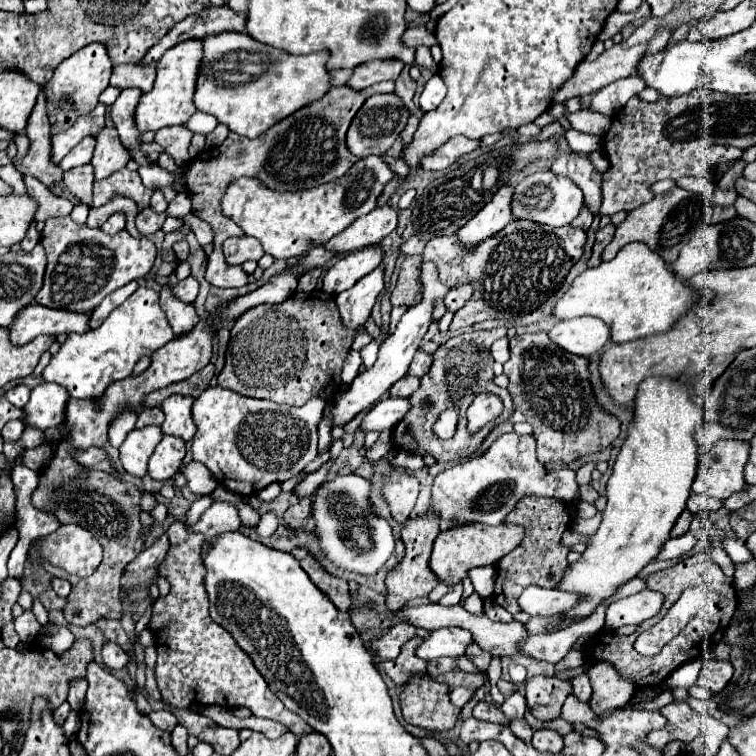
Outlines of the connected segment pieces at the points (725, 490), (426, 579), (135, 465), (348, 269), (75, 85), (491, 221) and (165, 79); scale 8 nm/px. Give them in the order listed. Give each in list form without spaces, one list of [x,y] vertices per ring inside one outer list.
[[[723,439],[715,443],[709,453],[699,459],[693,491],[715,499],[727,499],[741,491],[745,487],[743,469],[747,457],[749,445],[745,441]]]
[[[425,511],[425,513],[421,513],[419,517],[415,517],[415,519],[411,519],[411,521],[405,523],[405,527],[403,527],[403,531],[401,531],[401,537],[403,537],[403,541],[405,541],[407,553],[405,553],[403,561],[401,561],[401,563],[387,575],[387,579],[385,579],[385,585],[387,585],[387,591],[389,591],[389,593],[387,593],[387,607],[389,607],[389,611],[401,609],[403,603],[409,601],[409,599],[427,597],[427,595],[433,591],[433,587],[439,583],[439,581],[437,581],[437,575],[429,569],[429,553],[431,553],[431,549],[433,549],[435,537],[439,535],[439,533],[437,533],[437,521],[439,521],[437,513]]]
[[[149,425],[145,429],[129,431],[127,439],[119,449],[125,471],[131,473],[133,477],[143,477],[147,473],[147,461],[161,439],[163,433],[159,425]]]
[[[371,245],[359,251],[353,251],[341,257],[323,279],[323,291],[327,293],[341,293],[353,287],[361,277],[371,273],[383,259],[383,249],[379,245]]]
[[[91,43],[79,49],[69,59],[57,65],[53,77],[43,85],[43,93],[47,99],[47,115],[49,115],[53,135],[69,129],[81,115],[89,115],[95,109],[101,91],[109,85],[111,71],[113,71],[113,65],[109,61],[107,49],[105,45],[99,45],[99,43]]]
[[[503,185],[495,197],[471,219],[461,231],[457,231],[459,243],[465,249],[475,249],[481,241],[497,235],[511,221],[511,187]]]
[[[191,39],[181,41],[169,49],[169,53],[163,53],[157,65],[157,79],[151,93],[141,95],[137,111],[135,111],[135,123],[141,131],[157,131],[167,125],[185,125],[193,113],[197,113],[197,107],[193,105],[193,89],[197,87],[197,73],[201,67],[201,49],[203,39]]]

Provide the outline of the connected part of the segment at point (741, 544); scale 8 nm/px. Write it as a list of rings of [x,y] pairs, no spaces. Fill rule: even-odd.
[[[729,537],[723,539],[723,547],[729,553],[729,557],[733,559],[733,563],[743,563],[743,561],[747,561],[751,557],[751,551],[747,549],[745,541],[739,539],[739,537],[735,537],[735,539],[729,539]]]

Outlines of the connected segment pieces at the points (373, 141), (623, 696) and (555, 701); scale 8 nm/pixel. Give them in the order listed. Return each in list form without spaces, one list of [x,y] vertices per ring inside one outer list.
[[[385,93],[385,95],[373,95],[369,97],[363,107],[357,111],[353,117],[349,131],[347,131],[347,149],[355,157],[367,157],[367,155],[383,155],[397,139],[397,135],[403,131],[407,123],[409,111],[405,113],[403,101],[395,93]]]
[[[607,661],[595,663],[589,671],[591,685],[593,685],[593,695],[591,695],[591,709],[593,713],[603,713],[607,709],[623,707],[629,703],[633,693],[637,691],[637,685],[621,675],[615,665],[609,665]]]
[[[535,675],[527,679],[527,705],[531,707],[531,713],[541,719],[549,721],[561,715],[561,707],[565,697],[571,693],[571,683],[559,679],[559,677],[545,677]]]

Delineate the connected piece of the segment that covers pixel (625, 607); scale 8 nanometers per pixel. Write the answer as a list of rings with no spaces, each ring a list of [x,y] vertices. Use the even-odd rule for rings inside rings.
[[[641,591],[627,599],[615,601],[607,609],[605,623],[612,629],[626,625],[639,625],[659,613],[663,605],[663,595],[657,591]]]

